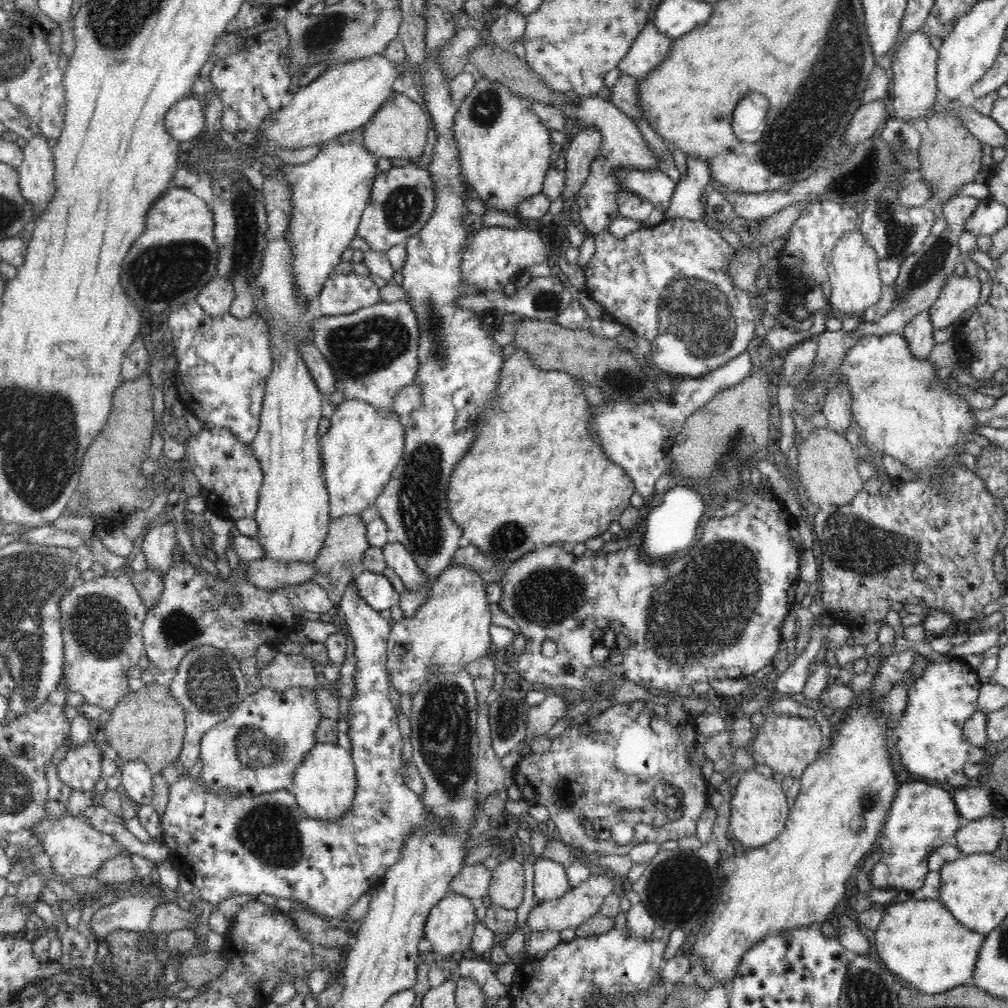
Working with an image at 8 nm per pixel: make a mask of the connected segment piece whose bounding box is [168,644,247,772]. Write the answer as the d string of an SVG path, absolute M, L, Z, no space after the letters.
M202 644L198 648L188 650L176 668L168 691L170 697L184 709L184 740L177 758L184 771L190 771L198 762L202 734L208 728L226 720L247 696L247 681L238 662L239 659L221 648Z

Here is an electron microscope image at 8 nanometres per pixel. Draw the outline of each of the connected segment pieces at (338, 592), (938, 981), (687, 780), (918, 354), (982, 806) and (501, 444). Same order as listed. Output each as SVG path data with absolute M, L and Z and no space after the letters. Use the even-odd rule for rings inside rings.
M342 516L331 520L326 540L318 558L313 563L315 572L312 574L312 582L322 586L328 593L336 609L339 610L342 597L353 580L355 574L363 567L363 557L369 548L367 538L367 525L361 520L361 516Z
M909 898L905 902L898 902L897 900L891 902L882 915L878 928L873 931L873 935L874 946L880 962L894 973L896 978L902 978L904 984L928 995L947 992L972 979L978 948L984 940L983 935L972 932L960 924L939 900L916 900L914 898Z
M656 714L650 716L649 722L642 726L632 726L624 730L622 734L616 734L608 731L592 731L586 736L578 733L578 722L574 721L570 726L564 729L559 735L552 738L552 744L548 752L528 753L518 760L516 766L510 771L512 784L522 790L522 784L530 786L534 790L533 797L526 796L529 799L529 806L546 806L550 819L556 826L556 837L565 845L568 845L575 852L582 852L588 856L608 856L629 854L630 850L637 843L657 842L662 844L666 840L677 840L681 838L694 836L696 834L696 824L702 816L702 812L708 806L706 797L706 781L702 780L701 766L696 763L688 763L688 753L686 747L680 740L680 733L672 725L668 724L662 717ZM661 782L668 783L670 793L664 801L669 809L673 809L673 815L668 815L668 820L659 819L654 824L638 822L635 824L635 833L633 839L622 846L616 843L612 838L609 839L591 839L586 834L584 825L591 824L596 819L606 819L612 823L617 816L624 811L637 811L640 809L651 809L651 801L654 795L654 788Z
M922 311L918 316L915 316L903 328L901 335L906 339L912 357L921 361L928 359L930 351L936 344L933 337L934 327L932 327L926 311Z
M976 782L964 788L956 788L952 799L954 799L956 811L966 821L984 817L995 808L1002 806L986 786L982 789L976 785Z
M524 351L514 353L503 362L496 390L492 392L492 398L486 400L484 410L472 420L472 431L474 431L476 438L472 440L468 452L464 452L464 456L460 456L460 462L454 466L452 474L448 476L447 498L449 502L447 510L449 511L449 518L452 518L452 521L461 528L462 538L468 540L468 545L478 548L483 554L492 558L493 562L499 564L502 562L506 565L520 560L524 554L536 549L554 545L585 544L591 538L601 537L604 532L608 531L613 522L619 520L622 512L630 505L630 497L635 492L633 481L626 475L626 471L622 467L606 459L600 445L592 442L590 435L588 435L588 429L586 429L588 416L590 416L590 405L586 401L586 396L582 394L572 376L568 373L547 371L534 367L534 363L530 361L530 357Z

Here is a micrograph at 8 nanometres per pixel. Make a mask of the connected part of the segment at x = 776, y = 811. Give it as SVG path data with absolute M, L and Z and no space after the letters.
M755 771L744 772L730 798L729 826L736 840L747 849L759 849L772 842L784 830L784 822L789 812L786 795L771 777L758 774Z

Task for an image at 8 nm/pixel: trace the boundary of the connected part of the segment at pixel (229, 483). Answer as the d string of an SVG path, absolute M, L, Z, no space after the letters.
M212 427L200 430L195 436L182 439L190 471L202 485L201 495L207 508L230 520L254 517L259 491L263 482L260 463L252 454L250 443L236 439L228 429Z

